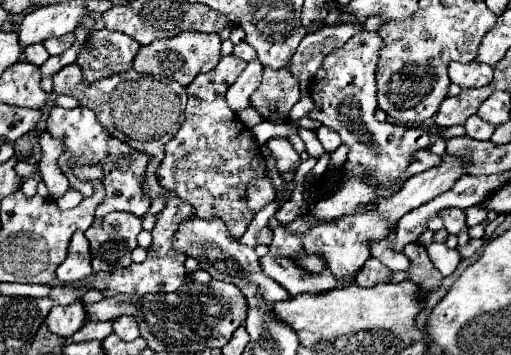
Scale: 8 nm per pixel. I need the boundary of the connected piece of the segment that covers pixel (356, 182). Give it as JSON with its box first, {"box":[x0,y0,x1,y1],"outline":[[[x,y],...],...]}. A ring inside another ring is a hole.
{"box":[309,31,431,219],"outline":[[[377,31],[357,33],[341,49],[333,51],[331,55],[327,55],[323,59],[321,69],[315,73],[315,77],[309,83],[309,95],[315,101],[315,109],[313,109],[313,113],[309,113],[309,117],[317,119],[323,125],[337,131],[341,135],[341,141],[349,147],[347,161],[343,165],[345,167],[345,185],[341,185],[341,189],[337,189],[337,193],[333,193],[333,197],[327,197],[325,201],[317,201],[313,215],[319,219],[335,219],[335,217],[343,217],[343,215],[357,215],[357,213],[373,211],[375,201],[377,201],[377,189],[373,189],[373,185],[395,185],[397,177],[401,177],[401,173],[405,171],[405,165],[409,165],[409,157],[413,157],[413,153],[417,153],[417,151],[431,147],[431,135],[427,129],[405,127],[405,125],[397,125],[397,123],[389,123],[389,121],[381,123],[375,119],[375,113],[373,113],[377,107],[375,69],[377,69],[381,45],[383,45],[383,41]]]}

